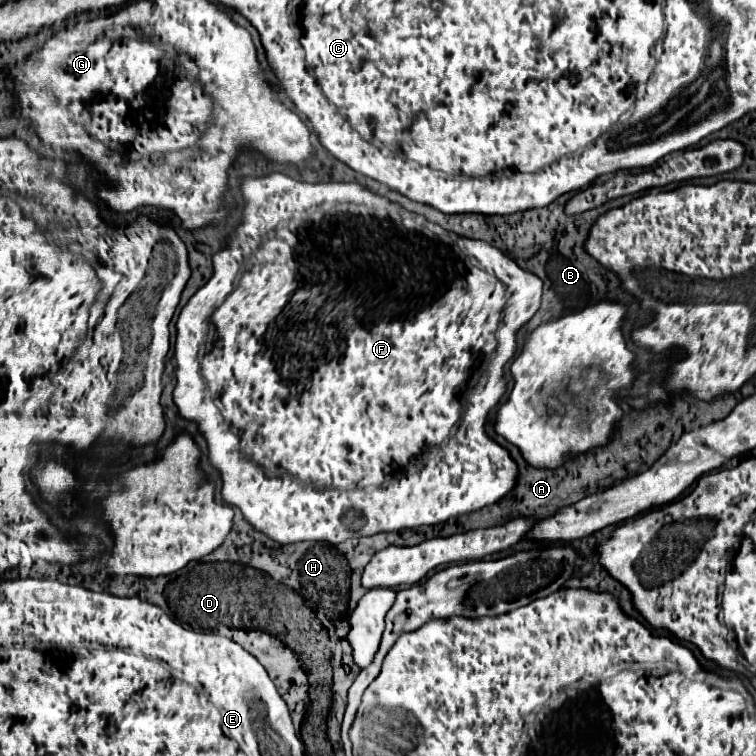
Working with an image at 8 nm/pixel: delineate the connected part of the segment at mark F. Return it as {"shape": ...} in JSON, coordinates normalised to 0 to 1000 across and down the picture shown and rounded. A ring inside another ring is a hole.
{"shape":[[[354,229],[347,234],[320,234],[317,253],[323,261],[320,292],[304,311],[299,327],[283,335],[283,358],[278,372],[272,372],[272,377],[267,377],[241,409],[233,427],[235,443],[230,467],[230,533],[238,549],[246,557],[257,557],[272,581],[275,612],[291,626],[294,634],[294,660],[302,668],[315,671],[339,702],[365,718],[381,721],[397,716],[426,716],[447,721],[466,710],[476,713],[497,705],[587,692],[598,684],[635,676],[638,671],[669,657],[669,652],[675,652],[675,647],[685,639],[685,618],[675,599],[646,578],[643,557],[669,517],[667,483],[683,467],[683,440],[714,409],[717,369],[685,353],[672,337],[648,321],[616,316],[601,306],[590,306],[577,295],[569,295],[563,287],[542,282],[526,269],[495,258],[474,242],[405,242],[376,229]],[[471,649],[484,652],[479,665],[466,663],[471,660]]]}

